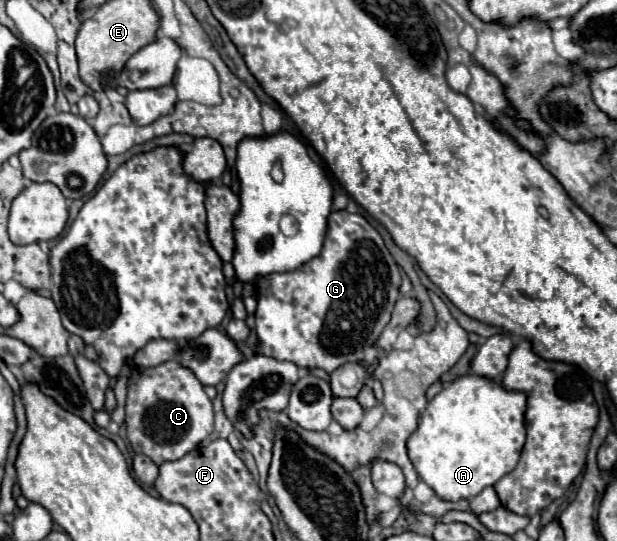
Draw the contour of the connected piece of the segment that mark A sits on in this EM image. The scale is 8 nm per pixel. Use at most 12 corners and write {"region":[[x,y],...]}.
{"region":[[466,374],[426,406],[408,456],[458,502],[516,468],[526,394]]}

